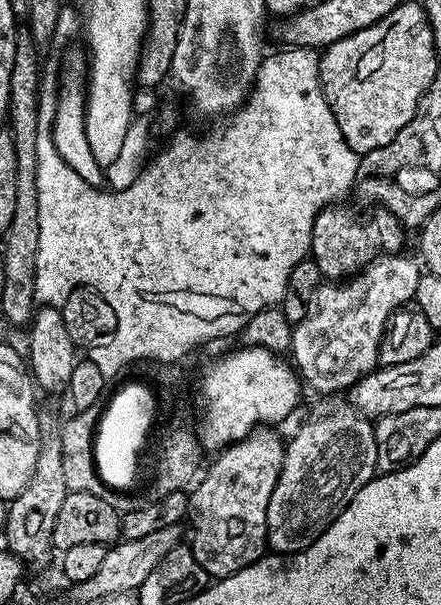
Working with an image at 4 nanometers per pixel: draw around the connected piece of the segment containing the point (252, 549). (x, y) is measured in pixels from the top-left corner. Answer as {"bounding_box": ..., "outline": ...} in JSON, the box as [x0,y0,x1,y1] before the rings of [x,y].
{"bounding_box":[188,425,286,580],"outline":[[[259,425],[251,435],[244,437],[239,443],[222,448],[211,458],[214,460],[211,461],[210,468],[209,463],[205,468],[206,476],[204,471],[197,480],[198,488],[196,483],[189,492],[188,507],[192,512],[192,519],[194,515],[194,556],[215,580],[227,579],[267,554],[268,501],[272,497],[272,489],[276,489],[276,481],[280,477],[280,469],[286,456],[286,443],[274,431],[277,430],[273,426]]]}

